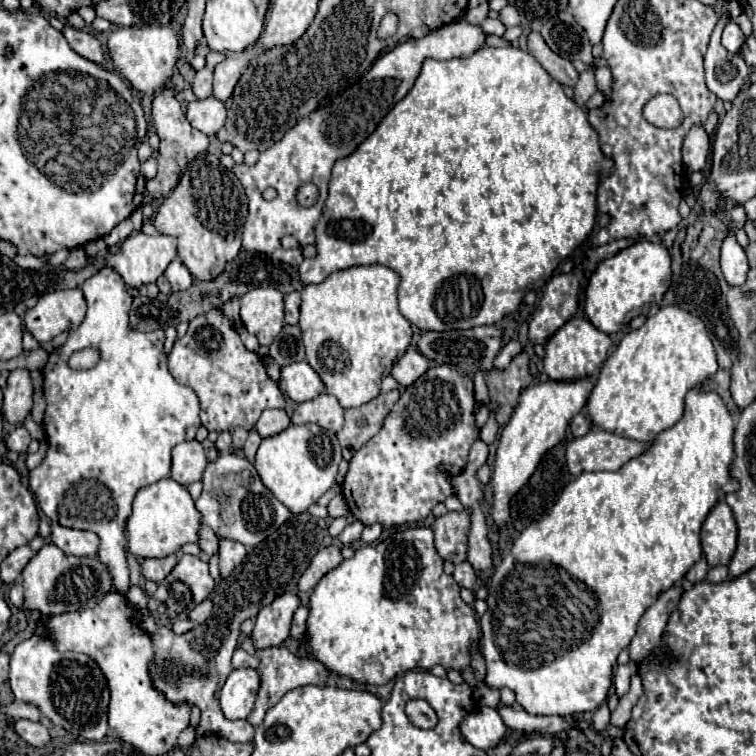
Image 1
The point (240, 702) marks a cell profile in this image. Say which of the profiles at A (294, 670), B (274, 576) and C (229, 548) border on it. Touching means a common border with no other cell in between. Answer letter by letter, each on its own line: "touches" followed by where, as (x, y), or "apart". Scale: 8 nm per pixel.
A: touches (257, 692)
B: touches (221, 706)
C: apart

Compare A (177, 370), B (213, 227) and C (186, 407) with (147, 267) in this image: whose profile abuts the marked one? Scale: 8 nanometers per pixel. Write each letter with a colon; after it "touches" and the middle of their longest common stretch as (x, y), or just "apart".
A: apart
B: touches (174, 238)
C: touches (118, 274)

